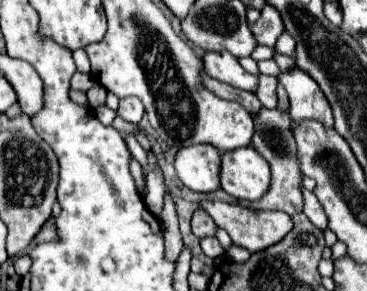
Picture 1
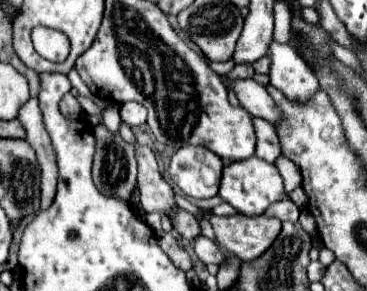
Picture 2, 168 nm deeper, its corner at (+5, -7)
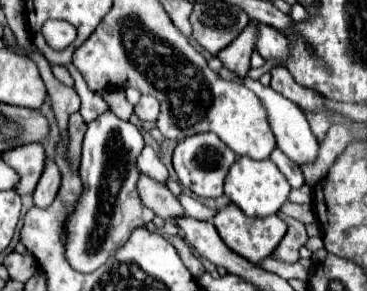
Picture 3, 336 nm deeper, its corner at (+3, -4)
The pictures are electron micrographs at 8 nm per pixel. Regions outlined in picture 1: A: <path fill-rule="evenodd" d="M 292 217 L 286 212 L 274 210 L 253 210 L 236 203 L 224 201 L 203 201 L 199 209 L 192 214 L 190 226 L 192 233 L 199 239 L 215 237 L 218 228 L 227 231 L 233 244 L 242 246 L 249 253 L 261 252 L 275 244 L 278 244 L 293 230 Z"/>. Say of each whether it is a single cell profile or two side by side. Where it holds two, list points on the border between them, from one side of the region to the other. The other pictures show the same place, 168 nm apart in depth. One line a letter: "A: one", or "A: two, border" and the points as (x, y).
A: two, border (200, 207), (208, 213), (218, 227)

